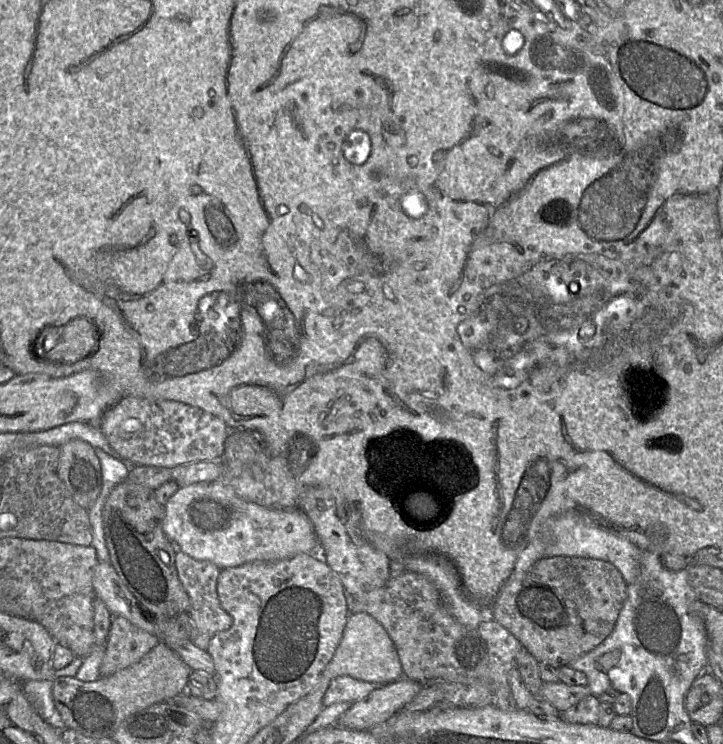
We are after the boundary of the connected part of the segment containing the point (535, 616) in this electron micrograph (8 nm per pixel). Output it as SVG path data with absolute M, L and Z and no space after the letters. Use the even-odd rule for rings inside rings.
M545 557L503 589L491 606L492 615L538 662L561 668L594 649L613 632L627 587L621 573L607 561Z

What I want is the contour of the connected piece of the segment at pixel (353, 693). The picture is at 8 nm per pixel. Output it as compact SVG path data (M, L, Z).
M338 676L331 681L322 703L324 707L338 702L354 703L382 686L378 683L366 682L350 676Z

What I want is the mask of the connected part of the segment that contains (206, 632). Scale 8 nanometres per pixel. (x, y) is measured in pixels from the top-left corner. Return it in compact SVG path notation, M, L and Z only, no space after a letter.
M180 550L176 552L175 566L191 603L193 628L190 638L197 647L207 651L211 638L232 625L232 618L221 607L217 595L217 580L221 569L212 562L194 559Z

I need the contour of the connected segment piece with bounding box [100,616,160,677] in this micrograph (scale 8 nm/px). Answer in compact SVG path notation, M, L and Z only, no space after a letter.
M113 616L100 666L100 677L108 677L131 666L152 650L160 639L123 616Z

